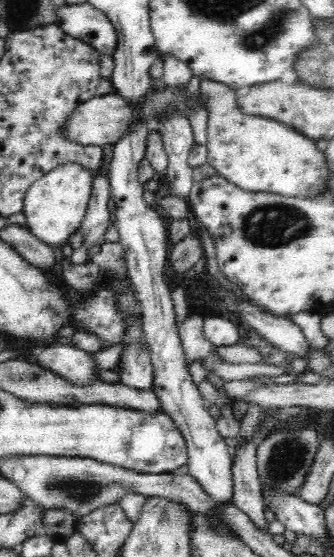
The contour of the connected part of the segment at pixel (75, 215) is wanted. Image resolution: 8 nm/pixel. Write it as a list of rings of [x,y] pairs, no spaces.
[[[65,163],[57,165],[36,180],[25,192],[22,213],[27,217],[27,230],[60,250],[82,223],[92,194],[92,173],[81,164]]]

